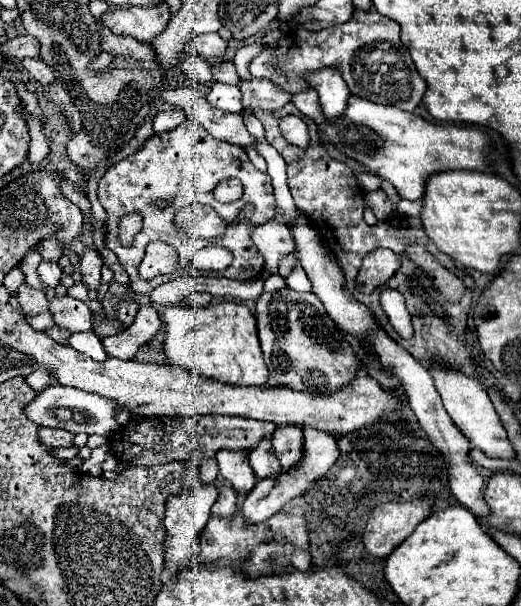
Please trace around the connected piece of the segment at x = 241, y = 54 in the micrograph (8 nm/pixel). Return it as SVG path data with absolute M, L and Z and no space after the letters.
M255 40L253 44L247 44L247 46L243 46L243 48L239 48L239 50L235 52L233 64L235 64L235 68L237 68L237 72L239 72L239 76L241 76L243 80L251 80L251 78L253 78L253 74L249 72L249 62L251 62L261 50L263 50L263 42L261 42L261 40Z

